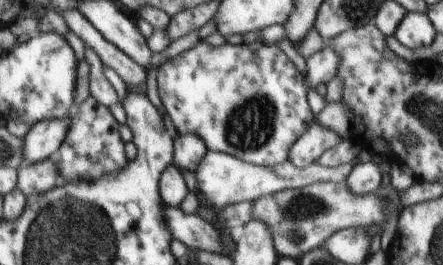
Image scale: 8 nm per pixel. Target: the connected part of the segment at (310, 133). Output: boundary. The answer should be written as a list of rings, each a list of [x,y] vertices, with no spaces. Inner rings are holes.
[[[316,117],[308,125],[308,131],[298,137],[298,141],[288,151],[288,162],[299,169],[305,169],[317,162],[328,149],[338,145],[342,140],[338,133],[328,127],[318,125]]]

